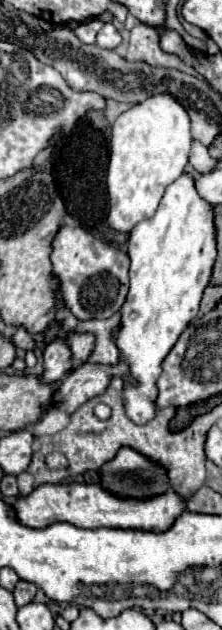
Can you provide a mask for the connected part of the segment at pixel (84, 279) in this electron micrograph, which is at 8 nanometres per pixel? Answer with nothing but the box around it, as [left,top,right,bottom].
[53,226,127,318]

